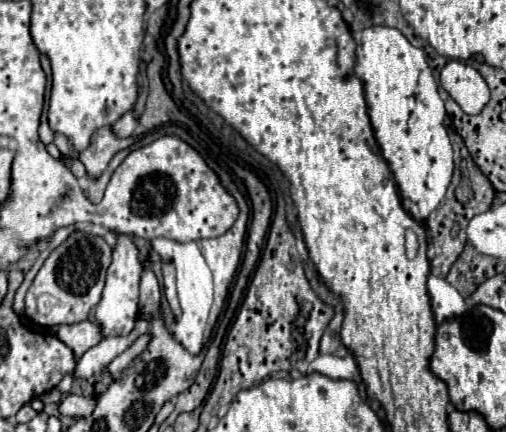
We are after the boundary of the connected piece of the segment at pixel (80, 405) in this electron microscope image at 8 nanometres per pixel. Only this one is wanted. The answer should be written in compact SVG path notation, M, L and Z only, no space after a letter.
M67 394L63 398L63 402L59 404L59 412L63 416L89 416L93 412L93 400L91 398L83 398L83 396L75 396L75 394Z

